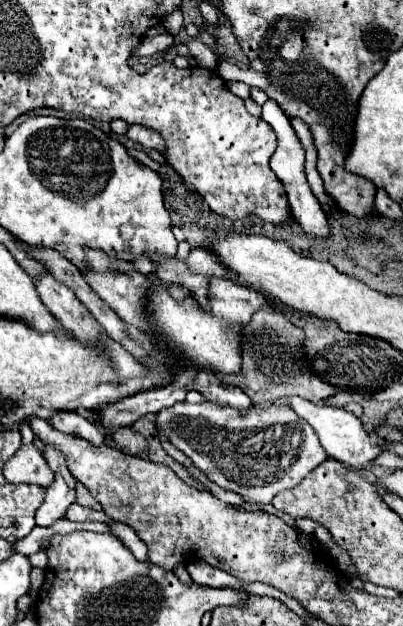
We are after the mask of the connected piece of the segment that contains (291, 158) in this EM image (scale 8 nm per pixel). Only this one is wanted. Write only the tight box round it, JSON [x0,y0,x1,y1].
[262,100,328,236]

